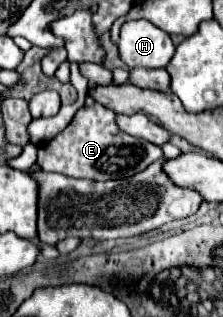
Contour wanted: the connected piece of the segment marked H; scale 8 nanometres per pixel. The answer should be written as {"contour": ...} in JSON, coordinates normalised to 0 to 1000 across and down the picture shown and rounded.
{"contour":[[[614,60],[552,73],[534,123],[534,174],[578,218],[749,211],[776,167],[785,142],[767,117],[677,66]]]}

